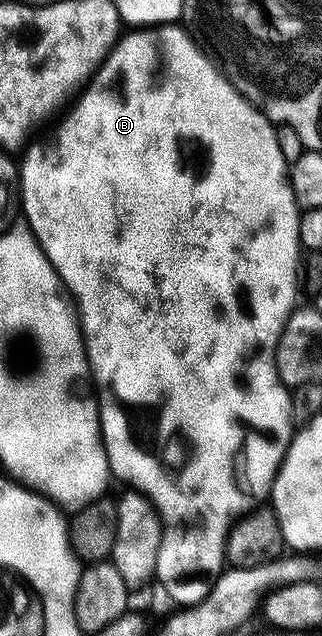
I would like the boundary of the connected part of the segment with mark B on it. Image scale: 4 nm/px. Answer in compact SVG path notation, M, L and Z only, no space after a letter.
M171 23L171 24L166 24L166 25L163 25L163 26L144 26L144 27L141 27L141 28L140 28L140 29L139 29L139 30L132 30L132 31L129 31L129 32L132 32L132 33L130 33L130 34L129 34L129 36L128 36L128 33L127 33L127 34L124 34L124 35L121 35L121 37L120 37L120 39L119 39L119 40L117 40L117 42L116 42L116 45L115 45L115 46L114 46L114 47L113 47L113 48L112 48L112 50L111 50L111 52L109 52L109 53L108 53L108 56L107 56L107 57L106 57L106 59L105 59L105 60L104 60L104 62L103 62L103 64L101 64L101 65L100 65L100 67L99 67L99 68L97 68L97 69L96 69L96 71L95 71L95 72L93 72L93 73L92 73L92 75L91 75L91 77L90 77L90 79L89 79L89 80L88 80L88 81L87 81L87 84L86 84L86 87L88 87L88 89L86 89L86 90L85 90L85 92L84 92L84 93L82 93L82 94L81 94L81 96L80 96L80 101L78 101L78 102L77 102L77 104L76 104L76 105L74 105L74 106L73 106L73 108L72 108L72 109L70 109L70 110L69 110L69 112L68 112L68 113L66 113L66 114L65 114L65 116L64 116L64 121L62 121L62 122L61 122L61 124L60 124L60 125L58 125L58 126L57 126L57 128L56 128L56 133L54 133L54 134L53 134L53 136L52 136L52 137L50 137L50 138L49 138L49 140L40 140L40 141L38 141L38 142L37 142L37 144L32 144L32 145L30 145L30 144L31 144L31 143L29 143L29 144L28 144L28 145L27 145L27 147L25 147L25 148L24 148L24 149L23 149L23 152L24 152L24 151L25 151L25 152L24 152L24 161L23 161L23 160L22 160L22 159L21 159L21 160L20 160L20 161L19 161L19 164L18 164L18 200L19 200L19 203L20 203L20 204L21 204L21 205L22 205L22 216L23 216L23 219L24 219L24 216L25 216L25 218L26 218L26 219L28 219L28 221L26 221L26 227L27 227L27 229L28 229L28 231L30 231L30 232L32 232L32 233L33 233L33 234L34 234L34 238L35 238L35 239L36 239L36 241L37 241L37 242L39 242L39 243L40 243L40 248L41 248L41 250L43 250L43 252L44 252L44 253L45 253L45 254L46 254L46 258L47 258L47 259L48 259L48 261L50 261L50 263L51 263L51 264L52 264L52 265L53 265L53 266L54 266L54 270L55 270L55 271L56 271L56 273L57 273L57 274L58 274L58 275L59 275L59 276L60 276L60 280L61 280L61 282L63 282L63 283L64 283L64 286L65 286L65 289L66 289L66 291L67 291L67 293L68 293L68 295L69 295L69 296L71 296L71 297L72 297L72 299L73 299L73 301L74 301L74 303L75 303L75 306L76 306L76 311L77 311L77 313L78 313L78 315L79 315L79 318L80 318L80 331L81 331L81 332L83 332L83 334L84 334L84 347L85 347L85 348L87 348L87 349L88 349L88 366L89 366L89 368L91 368L91 369L92 369L92 379L93 379L93 381L94 381L94 384L95 384L95 387L96 387L96 388L97 388L97 389L98 389L98 403L99 403L99 405L100 405L100 435L101 435L101 436L103 436L103 437L104 437L104 449L105 449L105 450L106 450L106 454L107 454L107 455L108 455L108 470L109 470L109 473L111 473L111 475L112 475L112 476L113 476L113 477L115 477L115 479L116 479L116 476L117 476L117 478L118 478L118 479L120 479L120 480L121 480L121 482L122 482L122 483L124 483L124 484L128 484L128 485L124 485L124 486L127 486L127 487L128 487L128 488L129 488L129 489L132 489L132 490L135 490L135 491L138 491L138 492L143 492L143 493L144 493L144 495L145 495L145 496L147 496L147 497L148 497L148 500L149 500L149 501L151 501L151 503L152 503L152 504L153 504L153 505L155 505L155 507L156 507L156 509L157 509L157 511L158 511L158 512L160 512L160 514L161 514L161 519L162 519L162 523L163 523L163 525L164 525L164 527L165 527L165 530L164 530L164 537L163 537L163 538L162 538L162 542L161 542L161 543L160 543L160 549L159 549L159 550L158 550L158 562L157 562L157 563L156 563L156 574L155 574L155 579L156 579L156 580L157 580L157 581L159 581L159 580L160 580L160 584L161 584L161 586L162 586L162 587L164 587L164 588L165 588L165 590L166 590L166 591L168 591L168 596L169 596L169 598L170 598L170 599L172 599L172 600L177 600L177 602L178 602L178 603L177 603L177 605L180 605L180 606L191 606L191 605L193 605L193 604L197 604L197 603L198 603L198 602L202 602L202 598L206 598L206 594L210 594L210 590L211 590L211 589L212 589L212 584L213 584L213 583L214 583L214 581L216 581L216 578L217 578L217 573L219 573L219 572L220 572L220 571L221 571L221 569L223 569L223 568L224 568L224 567L225 567L225 564L226 564L226 561L225 561L225 559L224 559L224 544L225 544L225 543L226 543L226 542L227 542L227 541L228 541L228 530L229 530L229 528L231 528L231 527L232 527L232 525L233 525L233 523L234 523L234 518L236 518L236 517L239 517L239 516L240 516L240 515L241 515L241 514L243 514L243 513L245 513L245 512L250 512L250 511L252 511L252 509L253 509L253 508L255 508L255 507L257 507L257 506L260 506L260 505L263 505L263 504L264 504L264 503L265 503L265 501L267 501L267 500L268 500L268 499L269 499L269 496L270 496L270 493L271 493L271 490L272 490L272 483L274 483L274 482L275 482L275 481L276 481L276 472L277 472L277 471L278 471L278 470L279 470L279 469L280 469L280 463L282 463L282 462L283 462L283 460L284 460L284 456L285 456L285 455L286 455L286 453L287 453L287 452L288 452L288 444L289 444L289 442L290 442L290 441L292 441L292 438L293 438L293 435L294 435L294 425L293 425L293 422L292 422L292 398L291 398L291 395L290 395L290 392L289 392L289 389L287 389L287 388L285 388L285 386L284 386L284 383L282 383L282 382L281 382L281 380L280 380L280 379L279 379L279 378L278 378L278 376L277 376L277 374L276 374L276 363L275 363L275 361L276 361L276 344L277 344L277 343L278 343L278 342L279 342L279 340L280 340L280 335L281 335L281 334L282 334L282 330L283 330L283 329L284 329L284 327L285 327L285 326L286 326L286 322L287 322L287 321L288 321L288 318L289 318L289 316L291 316L291 315L292 315L292 313L293 313L293 311L294 311L294 309L295 309L295 308L296 308L296 307L297 307L297 304L298 304L298 301L296 301L296 284L297 284L297 288L298 288L298 281L299 281L299 280L300 280L300 279L301 279L301 276L302 276L302 249L301 249L301 247L300 247L300 239L299 239L299 238L298 238L298 222L299 222L299 221L300 221L300 213L301 213L301 211L302 211L302 210L301 210L301 209L300 209L300 207L298 207L298 205L296 205L296 199L295 199L295 198L294 198L294 194L293 194L293 193L292 193L292 187L291 187L291 186L290 186L290 182L289 182L289 181L288 181L288 169L289 169L289 167L290 167L290 165L288 165L288 164L287 164L287 162L286 162L286 161L285 161L285 160L284 160L284 159L283 159L283 158L282 158L282 150L278 150L278 138L277 138L277 137L276 137L276 129L275 129L275 127L274 127L274 125L273 125L273 123L272 123L272 121L270 121L270 120L267 120L267 118L266 118L266 117L265 117L265 116L264 116L264 115L262 115L262 113L260 113L260 111L259 111L259 110L258 110L258 109L256 109L256 108L255 108L255 107L254 107L254 106L253 106L253 105L252 105L252 104L251 104L251 103L250 103L250 101L249 101L249 100L247 100L247 98L245 98L245 97L244 97L244 95L242 95L242 93L240 93L240 92L239 92L239 90L237 90L237 89L236 89L236 87L235 87L235 86L234 86L234 85L233 85L233 84L232 84L232 83L231 83L231 82L230 82L230 81L228 81L228 80L227 80L227 79L226 79L226 77L225 77L225 76L224 76L224 74L223 74L223 72L221 72L221 71L220 71L220 69L219 69L219 68L217 68L217 67L216 67L216 65L215 65L215 63L213 63L213 61L211 61L211 60L209 60L209 59L208 59L208 57L207 57L207 56L205 56L205 55L204 55L204 53L203 53L203 52L201 52L201 51L200 51L200 48L199 48L199 46L197 46L197 45L196 45L196 42L195 42L195 40L193 40L193 39L192 39L192 37L191 37L191 36L189 36L189 35L188 35L188 33L187 33L187 31L185 31L185 29L184 29L184 28L183 28L183 27L180 27L180 26L177 26L177 25L176 25L176 24L175 24L175 23Z

